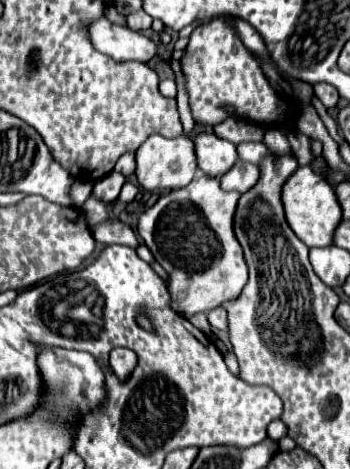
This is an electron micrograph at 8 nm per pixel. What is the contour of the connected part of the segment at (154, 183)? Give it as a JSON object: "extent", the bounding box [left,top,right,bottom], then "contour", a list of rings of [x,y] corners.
{"extent":[135,135,197,191],"contour":[[[151,135],[135,151],[135,161],[137,161],[137,169],[135,169],[137,183],[147,191],[185,187],[197,175],[197,159],[195,159],[195,151],[193,151],[193,141],[185,135],[175,137],[175,139]]]}

